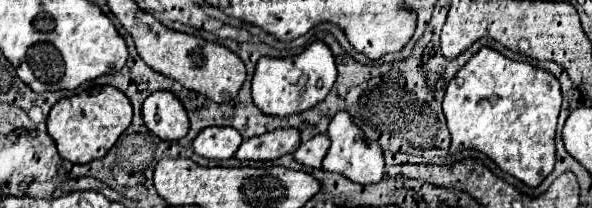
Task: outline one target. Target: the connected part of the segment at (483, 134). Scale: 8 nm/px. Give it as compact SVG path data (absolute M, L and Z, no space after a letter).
M483 46L463 70L449 82L443 98L443 114L451 132L451 154L473 148L489 156L503 172L519 178L531 188L537 188L555 166L555 126L561 108L559 82L553 74L535 68L527 62L515 62Z

